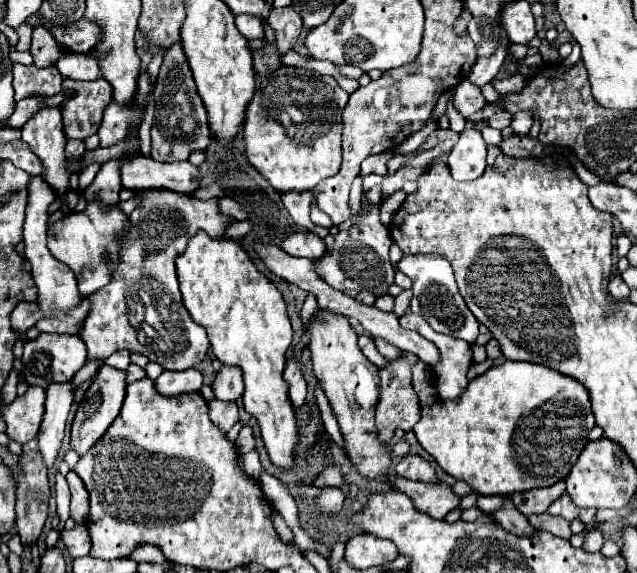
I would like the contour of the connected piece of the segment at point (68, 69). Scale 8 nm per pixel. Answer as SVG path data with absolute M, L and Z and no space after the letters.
M63 54L57 62L65 78L78 81L94 81L102 78L97 59L92 54Z

